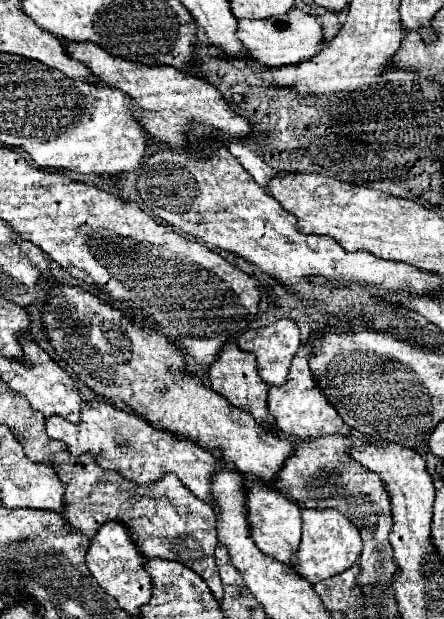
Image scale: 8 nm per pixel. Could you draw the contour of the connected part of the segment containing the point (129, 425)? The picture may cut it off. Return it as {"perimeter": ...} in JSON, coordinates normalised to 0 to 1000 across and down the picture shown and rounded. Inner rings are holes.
{"perimeter":[[[194,648],[185,654],[185,670],[176,683],[153,683],[140,674],[113,674],[104,677],[104,700],[113,709],[144,712],[158,735],[180,738],[198,732],[230,758],[261,761],[279,774],[297,774],[306,784],[338,784],[342,777],[360,777],[365,767],[392,764],[414,780],[414,787],[423,787],[446,806],[477,819],[473,780],[477,758],[486,758],[491,742],[432,712],[401,712],[387,700],[351,696],[320,674],[261,661],[248,651]]]}

